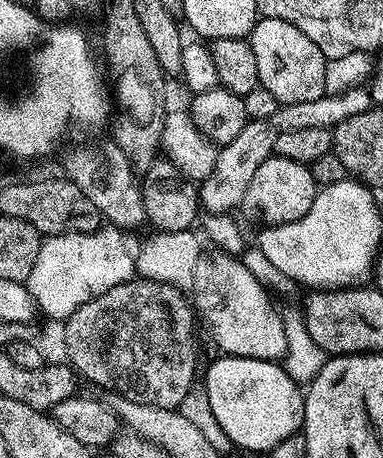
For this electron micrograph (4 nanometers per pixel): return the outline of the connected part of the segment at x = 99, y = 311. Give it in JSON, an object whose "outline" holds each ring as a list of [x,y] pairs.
{"outline":[[[134,278],[95,296],[64,319],[66,361],[76,373],[107,392],[176,409],[194,385],[197,348],[193,318],[195,322],[194,309],[182,291],[165,283]]]}

